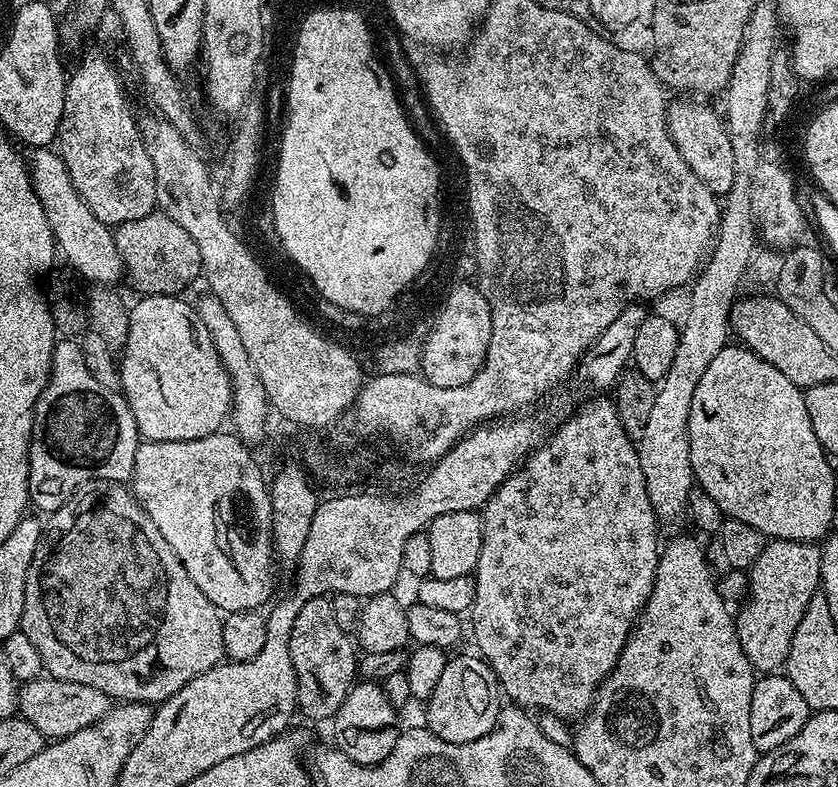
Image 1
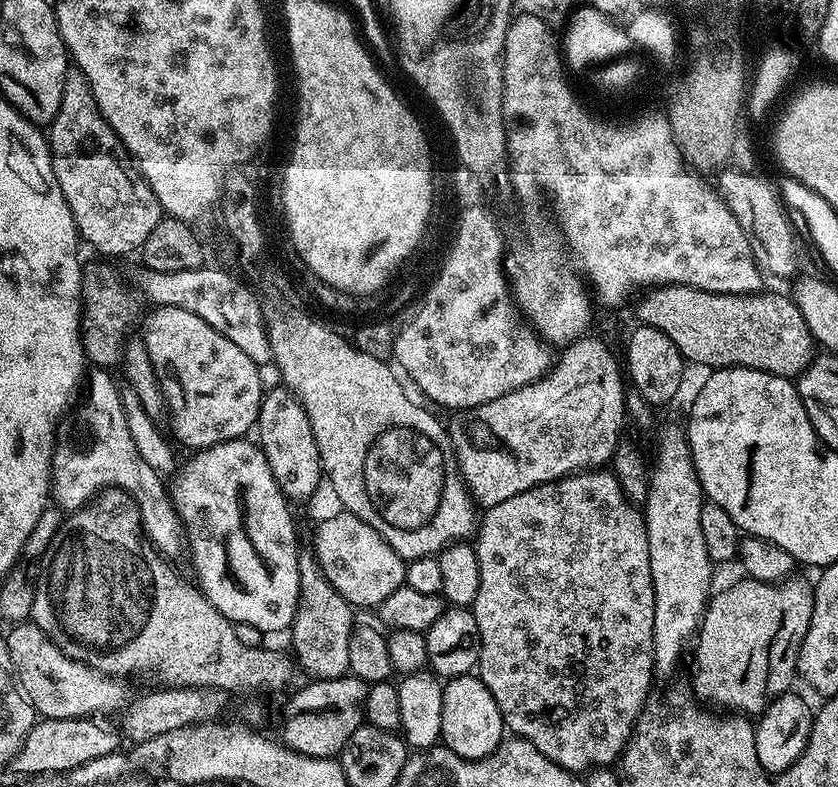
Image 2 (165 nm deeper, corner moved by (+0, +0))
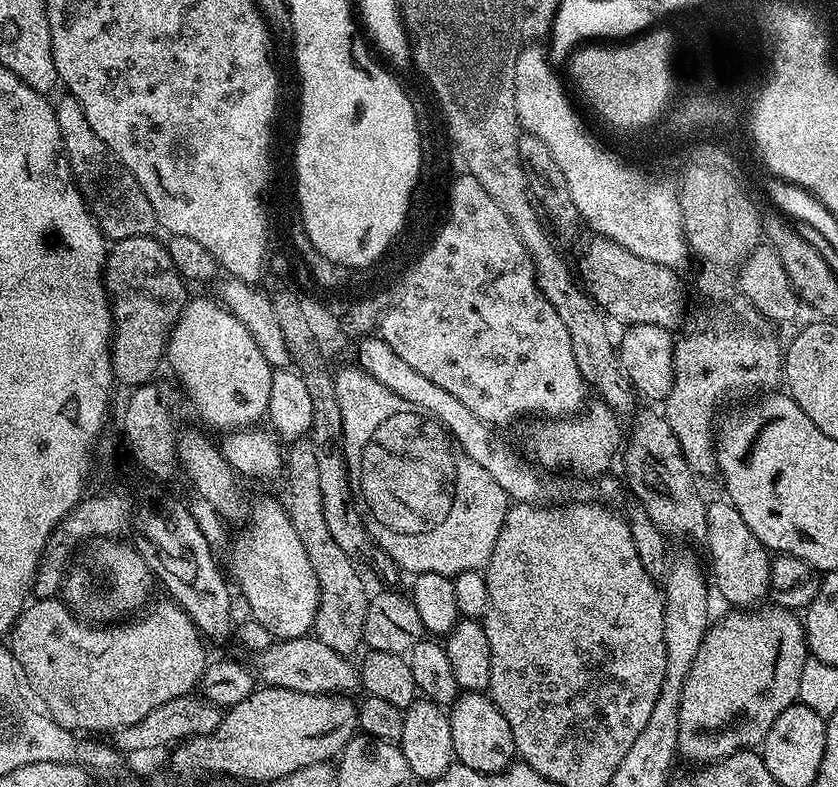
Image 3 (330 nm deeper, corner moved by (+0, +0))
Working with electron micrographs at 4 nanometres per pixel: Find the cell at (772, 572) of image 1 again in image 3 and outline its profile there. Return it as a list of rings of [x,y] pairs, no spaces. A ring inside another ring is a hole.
[[[760,606],[755,610],[732,610],[729,611],[732,613],[725,620],[720,620],[717,624],[715,621],[704,636],[702,646],[694,658],[694,666],[690,666],[690,674],[686,674],[686,682],[682,686],[682,702],[678,710],[678,746],[676,750],[681,757],[685,756],[686,759],[693,760],[693,765],[715,764],[716,761],[724,760],[727,756],[732,756],[736,752],[752,750],[757,746],[763,745],[770,726],[774,726],[774,718],[778,718],[778,714],[782,714],[782,710],[786,710],[786,706],[795,704],[800,699],[802,672],[810,659],[808,639],[804,636],[804,625],[801,617],[795,611],[786,608],[764,607]]]

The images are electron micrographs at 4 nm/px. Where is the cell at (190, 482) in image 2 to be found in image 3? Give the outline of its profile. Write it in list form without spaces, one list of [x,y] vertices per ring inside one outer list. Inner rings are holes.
[[[260,498],[255,501],[254,504],[257,508],[268,508],[268,512],[264,512],[264,520],[250,520],[249,532],[244,532],[236,540],[236,545],[231,545],[230,551],[232,550],[232,576],[231,579],[234,581],[236,579],[236,584],[240,587],[240,592],[244,595],[244,600],[248,603],[248,608],[250,611],[251,619],[257,620],[266,626],[270,634],[276,640],[293,640],[299,636],[307,636],[313,631],[314,625],[316,623],[316,611],[320,605],[320,583],[318,578],[314,574],[314,570],[310,566],[310,558],[306,558],[306,550],[302,546],[301,540],[298,539],[298,530],[294,530],[294,522],[288,516],[287,507],[283,503],[280,504],[274,498]]]

